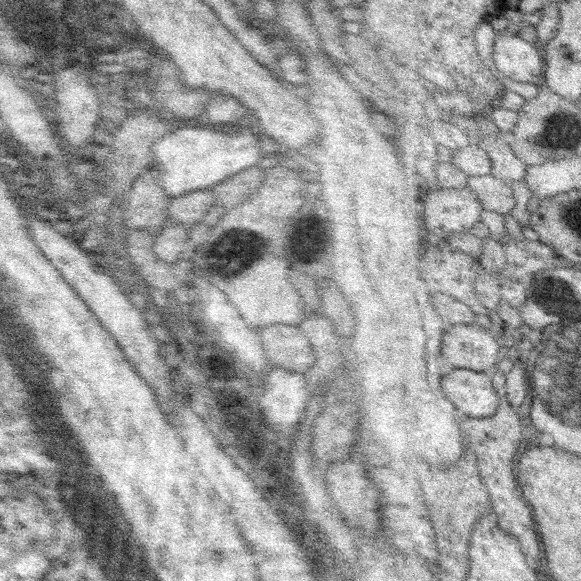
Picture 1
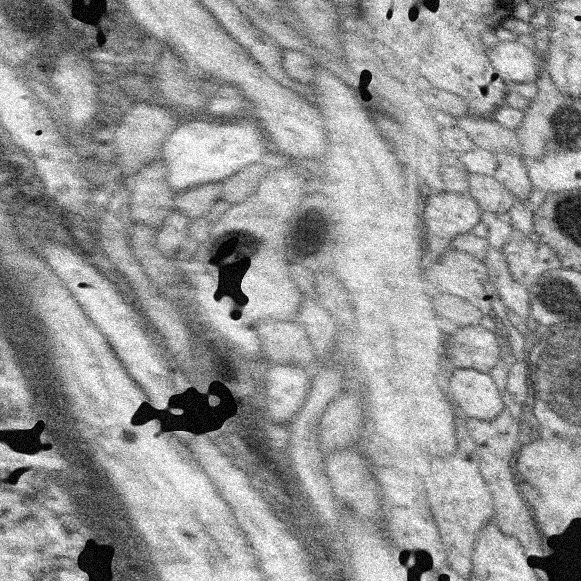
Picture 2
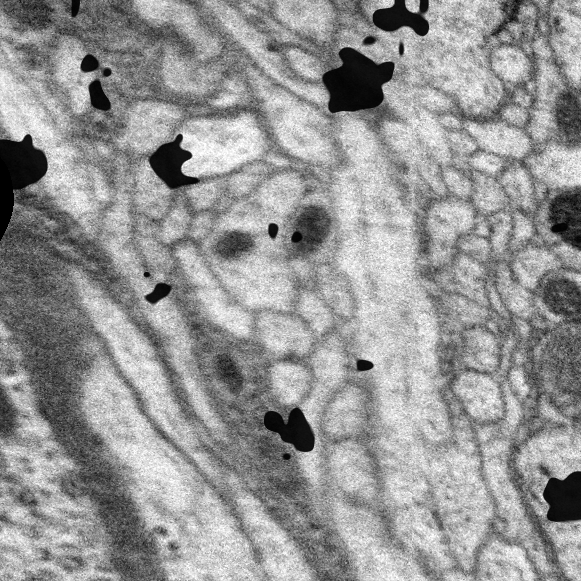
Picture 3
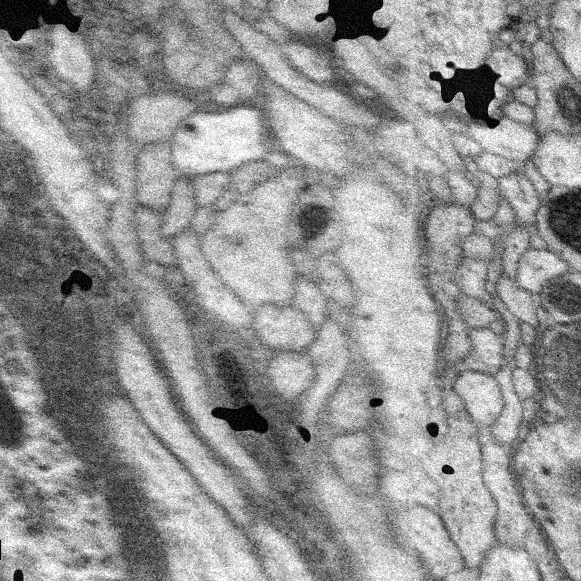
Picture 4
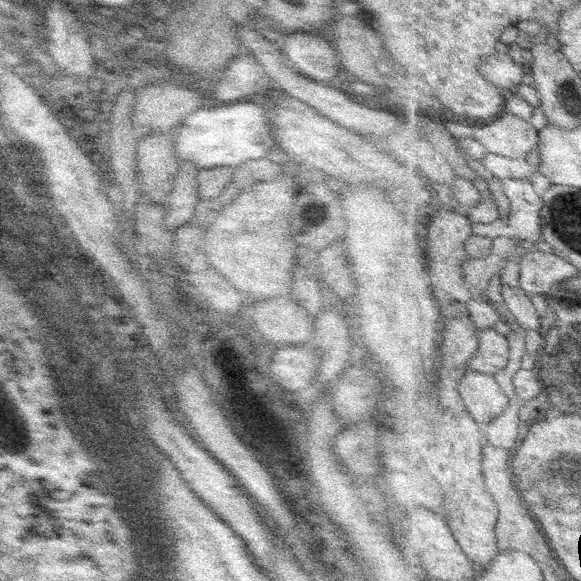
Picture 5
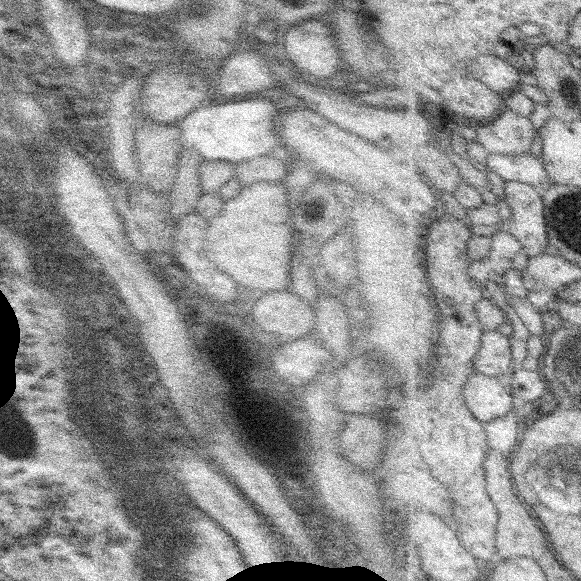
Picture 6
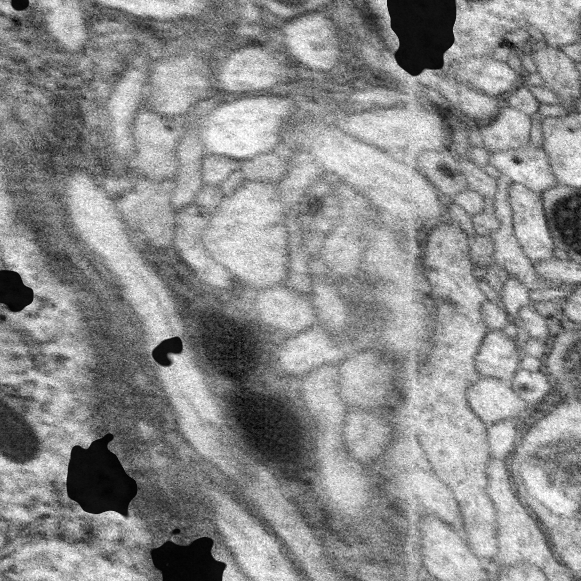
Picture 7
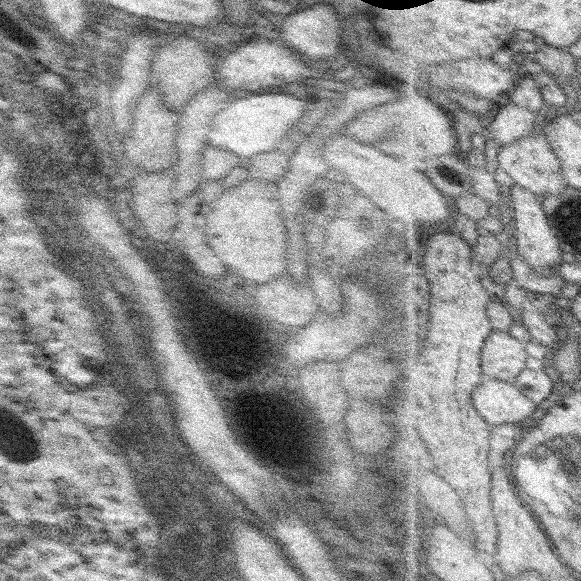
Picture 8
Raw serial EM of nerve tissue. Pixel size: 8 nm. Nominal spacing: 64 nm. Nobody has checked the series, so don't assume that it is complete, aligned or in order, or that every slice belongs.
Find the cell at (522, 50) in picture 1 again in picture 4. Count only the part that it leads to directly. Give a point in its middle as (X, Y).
(507, 68)

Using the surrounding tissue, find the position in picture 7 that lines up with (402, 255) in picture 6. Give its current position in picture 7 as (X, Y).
(402, 255)

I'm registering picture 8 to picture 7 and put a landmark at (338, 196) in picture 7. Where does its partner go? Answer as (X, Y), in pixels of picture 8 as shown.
(338, 196)

